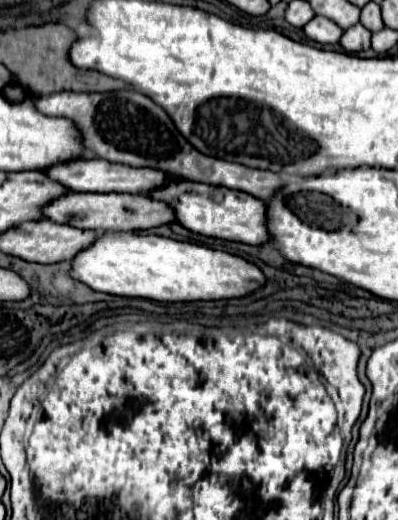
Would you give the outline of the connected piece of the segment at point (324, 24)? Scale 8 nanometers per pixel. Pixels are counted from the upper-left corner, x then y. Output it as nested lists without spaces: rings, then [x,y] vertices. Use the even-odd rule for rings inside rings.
[[[314,16],[306,26],[304,32],[310,40],[320,42],[320,44],[336,44],[342,36],[342,28],[338,28],[338,24],[334,24],[332,20],[324,18],[324,16]]]

